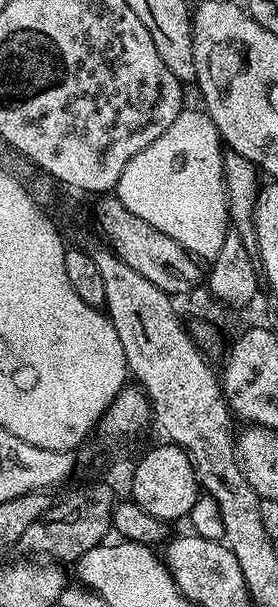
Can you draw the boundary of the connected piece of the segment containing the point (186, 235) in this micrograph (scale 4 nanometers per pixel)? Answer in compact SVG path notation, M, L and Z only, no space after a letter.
M183 109L176 121L172 121L172 125L164 129L164 133L160 133L160 137L152 141L152 145L148 145L148 149L136 153L136 157L132 157L128 165L124 165L116 197L124 205L124 209L132 209L136 217L144 217L144 221L160 229L160 233L168 233L168 237L180 241L193 255L210 261L220 249L226 232L232 227L230 206L226 200L226 181L222 174L223 162L224 144L218 138L218 130L209 115L202 109Z

